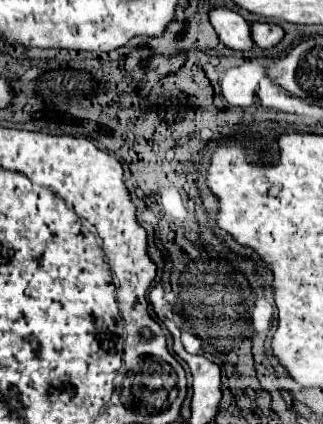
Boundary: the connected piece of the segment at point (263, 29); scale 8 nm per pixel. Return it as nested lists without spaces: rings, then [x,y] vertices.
[[[251,21],[251,35],[253,35],[253,43],[259,49],[267,49],[277,45],[283,39],[283,29],[275,23],[259,23],[259,21]]]

